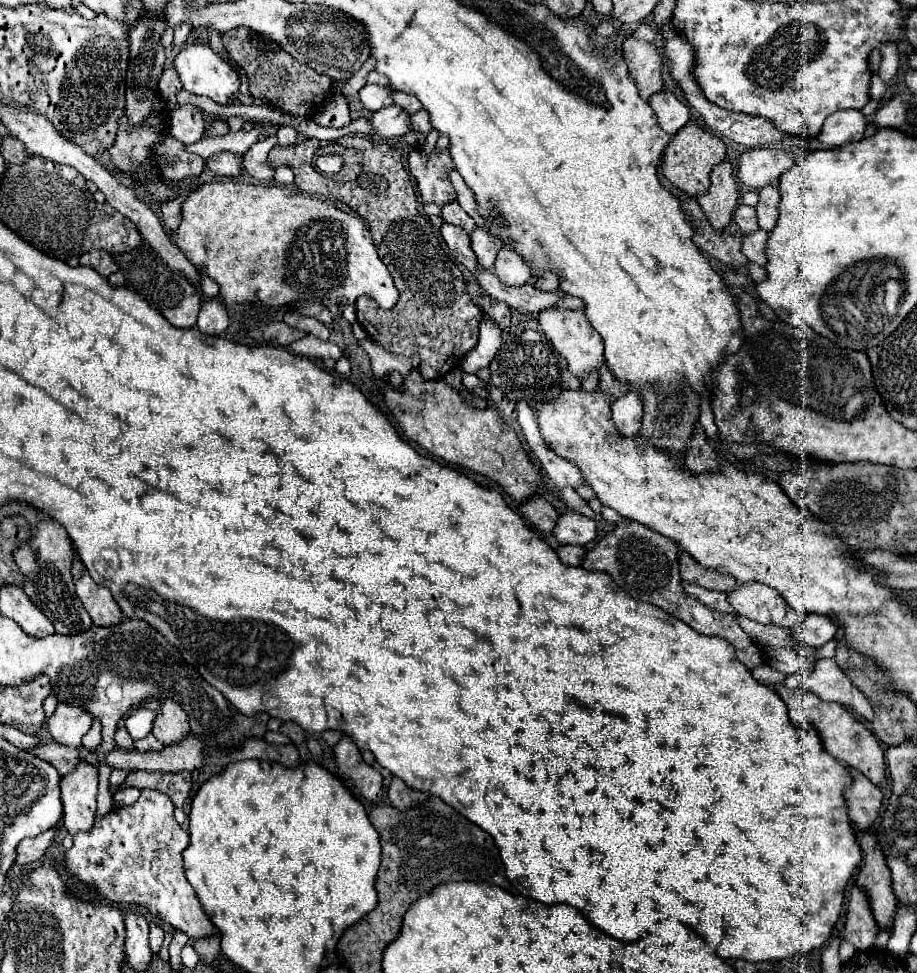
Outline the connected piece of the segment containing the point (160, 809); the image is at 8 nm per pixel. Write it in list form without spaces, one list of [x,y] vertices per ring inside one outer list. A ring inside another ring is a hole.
[[[142,790],[134,804],[112,808],[106,816],[96,818],[90,832],[74,834],[74,846],[64,852],[64,868],[68,876],[90,884],[90,888],[108,902],[142,906],[150,916],[164,920],[196,940],[218,930],[204,914],[194,888],[186,880],[182,852],[188,844],[190,836],[176,824],[170,798],[154,790]]]

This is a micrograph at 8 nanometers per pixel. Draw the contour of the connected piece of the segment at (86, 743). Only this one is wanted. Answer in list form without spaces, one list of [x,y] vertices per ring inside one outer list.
[[[94,720],[90,730],[84,734],[82,738],[82,746],[88,748],[88,750],[96,750],[100,744],[102,744],[102,735],[101,735],[102,726],[99,720]]]

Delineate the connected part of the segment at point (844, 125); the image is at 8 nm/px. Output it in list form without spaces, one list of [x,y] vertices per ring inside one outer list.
[[[838,110],[826,118],[822,132],[818,134],[818,140],[824,146],[840,148],[848,142],[858,142],[864,138],[866,130],[866,118],[860,110]]]

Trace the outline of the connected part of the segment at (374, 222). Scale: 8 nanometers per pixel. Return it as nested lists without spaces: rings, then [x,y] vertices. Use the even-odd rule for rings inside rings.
[[[348,134],[338,140],[338,143],[344,147],[356,148],[360,152],[362,158],[362,174],[358,176],[358,180],[354,182],[338,182],[334,186],[330,186],[330,178],[326,178],[316,166],[314,166],[314,154],[318,150],[318,140],[304,140],[298,146],[290,146],[290,148],[272,148],[268,154],[268,164],[272,168],[278,168],[282,164],[290,164],[292,172],[294,172],[294,184],[308,194],[318,194],[324,196],[330,188],[330,194],[338,194],[340,202],[348,204],[350,208],[354,208],[354,212],[368,220],[370,232],[372,232],[372,240],[374,246],[382,258],[382,262],[392,270],[392,276],[396,280],[396,288],[400,292],[398,302],[390,308],[390,310],[372,310],[366,308],[364,300],[356,300],[356,314],[358,314],[358,322],[360,326],[368,332],[368,336],[374,342],[380,342],[386,350],[394,352],[394,354],[404,354],[404,356],[420,356],[420,366],[418,372],[422,374],[422,378],[426,380],[438,380],[442,378],[446,372],[458,368],[458,364],[464,360],[464,356],[476,348],[478,344],[478,324],[484,318],[482,310],[472,302],[472,298],[466,294],[466,284],[462,278],[460,268],[454,264],[454,260],[450,256],[446,256],[440,238],[434,234],[432,224],[420,216],[418,212],[418,202],[416,202],[416,194],[414,194],[414,186],[410,182],[410,174],[404,170],[402,164],[402,156],[394,146],[388,144],[380,144],[380,142],[370,142],[372,138]],[[376,176],[384,176],[388,180],[388,190],[380,192],[376,186]]]

